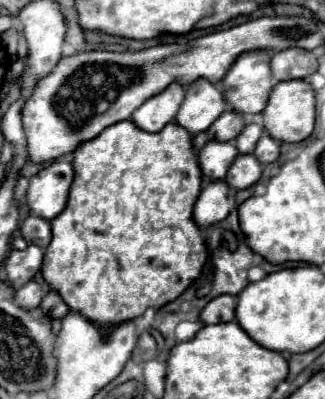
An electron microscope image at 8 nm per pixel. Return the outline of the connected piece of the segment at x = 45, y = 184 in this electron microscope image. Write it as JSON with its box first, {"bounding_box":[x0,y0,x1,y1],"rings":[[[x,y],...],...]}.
{"bounding_box":[26,160,74,220],"rings":[[[56,160],[32,176],[26,192],[26,204],[30,206],[30,212],[44,220],[56,218],[68,202],[72,180],[74,168],[68,160]]]}

